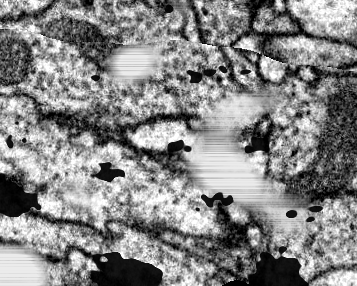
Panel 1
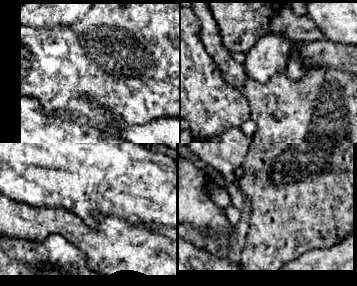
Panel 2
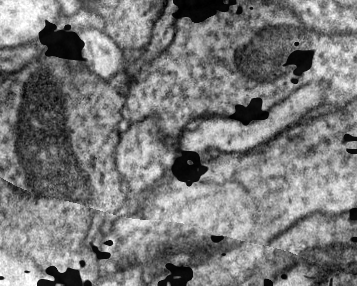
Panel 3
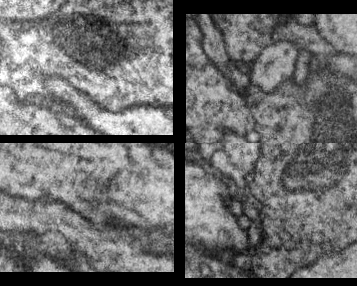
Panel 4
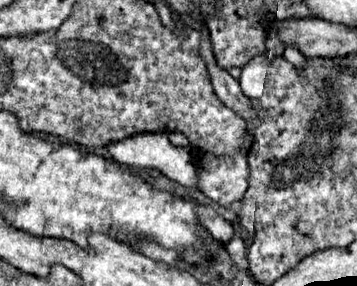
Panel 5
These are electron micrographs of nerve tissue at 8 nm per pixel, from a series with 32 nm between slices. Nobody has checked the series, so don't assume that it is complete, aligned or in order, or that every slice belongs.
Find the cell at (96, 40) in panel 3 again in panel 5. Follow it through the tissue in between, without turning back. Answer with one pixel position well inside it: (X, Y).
(257, 80)

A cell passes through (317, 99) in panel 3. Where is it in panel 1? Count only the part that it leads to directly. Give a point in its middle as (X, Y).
(163, 136)

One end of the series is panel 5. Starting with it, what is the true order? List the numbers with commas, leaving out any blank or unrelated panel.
5, 1, 2, 4, 3

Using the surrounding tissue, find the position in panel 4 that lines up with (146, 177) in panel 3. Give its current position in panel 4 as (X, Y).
(228, 165)

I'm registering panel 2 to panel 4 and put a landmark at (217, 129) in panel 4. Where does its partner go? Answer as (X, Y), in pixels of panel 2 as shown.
(212, 118)

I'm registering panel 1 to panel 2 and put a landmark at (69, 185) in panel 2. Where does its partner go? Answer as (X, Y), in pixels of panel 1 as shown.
(88, 198)

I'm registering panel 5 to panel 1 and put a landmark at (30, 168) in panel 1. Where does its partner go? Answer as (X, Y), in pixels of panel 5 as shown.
(12, 183)

